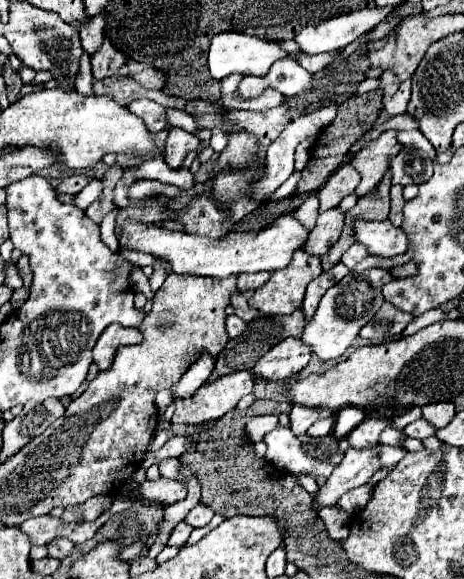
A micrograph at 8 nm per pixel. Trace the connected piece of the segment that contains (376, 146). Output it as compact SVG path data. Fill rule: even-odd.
M396 130L382 132L376 140L366 142L352 158L352 166L360 172L362 180L358 188L354 190L358 196L368 194L368 190L374 190L380 182L380 178L386 174L390 158L400 152L402 144L396 140Z

